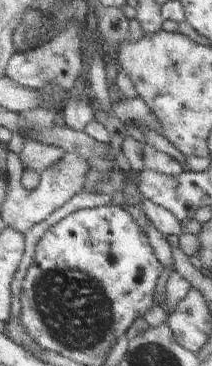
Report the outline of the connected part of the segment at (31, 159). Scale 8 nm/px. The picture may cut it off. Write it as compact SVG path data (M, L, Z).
M36 140L25 141L23 148L17 148L17 150L19 150L17 155L22 166L26 167L26 170L36 172L52 167L54 163L58 163L58 159L62 159L66 155L66 152L59 147Z

